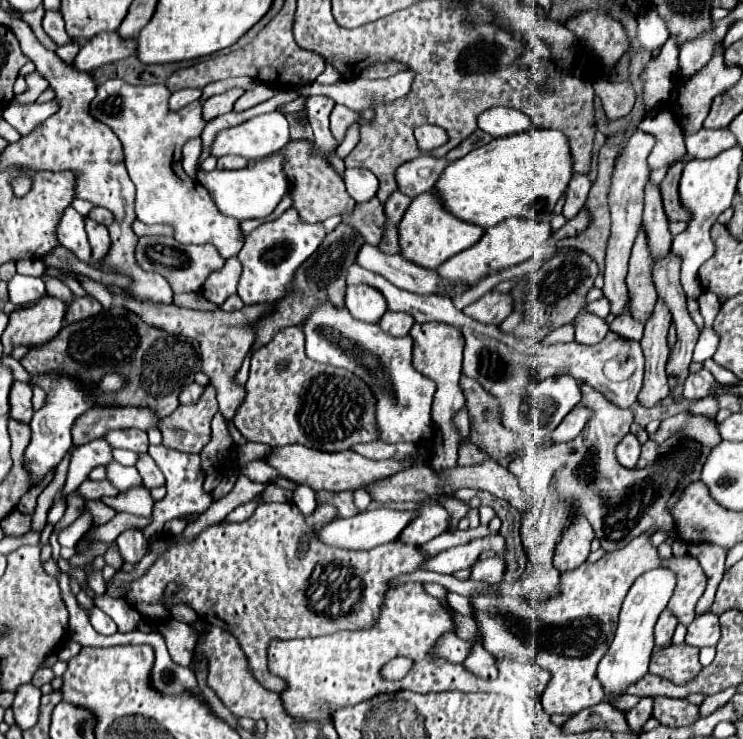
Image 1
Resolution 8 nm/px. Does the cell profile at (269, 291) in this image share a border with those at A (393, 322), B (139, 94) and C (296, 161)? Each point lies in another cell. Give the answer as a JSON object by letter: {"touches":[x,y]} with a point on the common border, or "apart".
{"A":"apart","B":{"touches":[242,246]},"C":{"touches":[302,220]}}

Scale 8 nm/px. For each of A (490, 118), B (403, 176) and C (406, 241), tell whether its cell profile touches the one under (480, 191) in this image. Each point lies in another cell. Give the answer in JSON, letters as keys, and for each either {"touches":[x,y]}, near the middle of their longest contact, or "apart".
{"A":{"touches":[515,134]},"B":{"touches":[439,176]},"C":{"touches":[453,214]}}

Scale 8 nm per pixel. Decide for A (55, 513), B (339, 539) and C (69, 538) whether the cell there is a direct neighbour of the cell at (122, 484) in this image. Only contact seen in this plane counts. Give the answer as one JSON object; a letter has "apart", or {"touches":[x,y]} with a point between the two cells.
{"A":"apart","B":"apart","C":"apart"}

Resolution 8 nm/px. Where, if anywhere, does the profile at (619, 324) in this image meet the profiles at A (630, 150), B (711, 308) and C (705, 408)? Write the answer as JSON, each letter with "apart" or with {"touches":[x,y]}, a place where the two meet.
{"A":{"touches":[623,309]},"B":"apart","C":"apart"}

